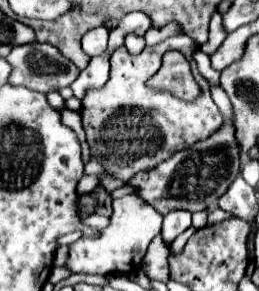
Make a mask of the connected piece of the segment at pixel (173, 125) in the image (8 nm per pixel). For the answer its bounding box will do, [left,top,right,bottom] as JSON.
[82,34,224,182]

